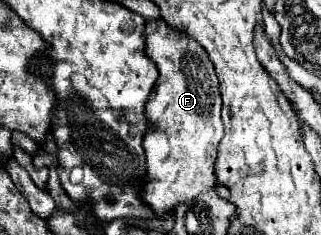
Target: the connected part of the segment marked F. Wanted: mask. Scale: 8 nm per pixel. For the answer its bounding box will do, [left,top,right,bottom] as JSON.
[141,19,223,219]

